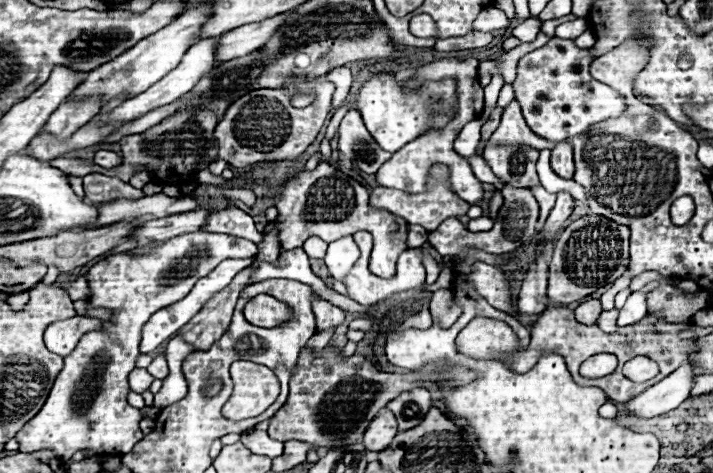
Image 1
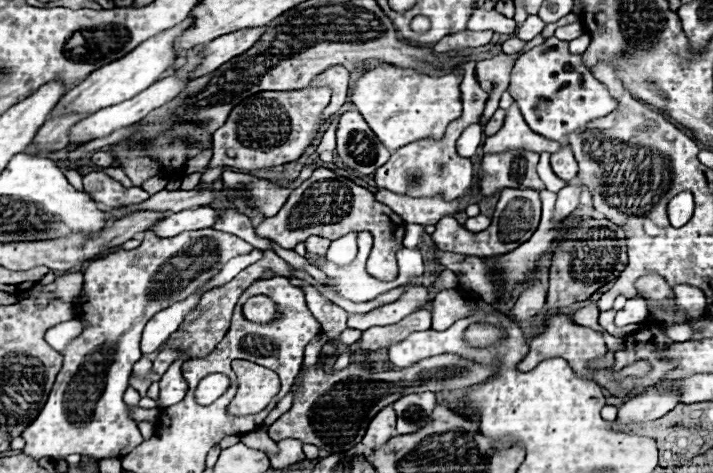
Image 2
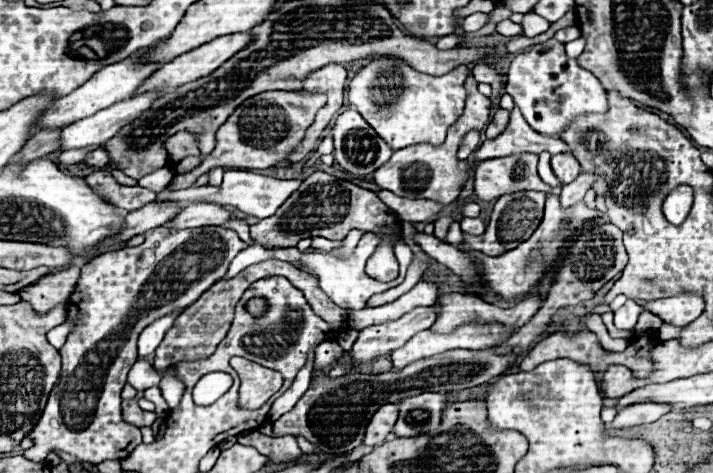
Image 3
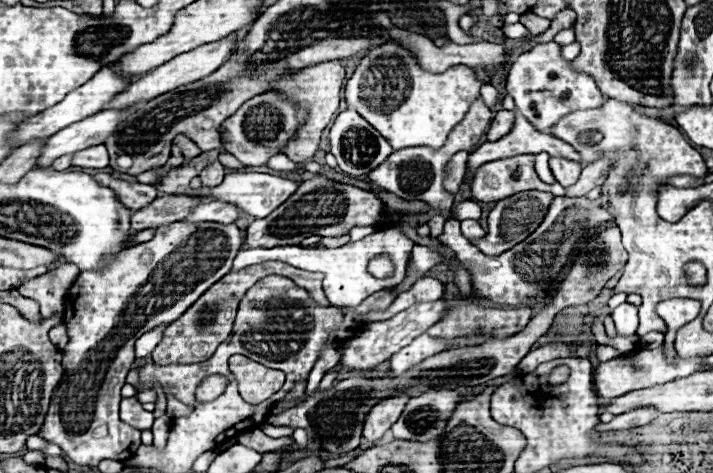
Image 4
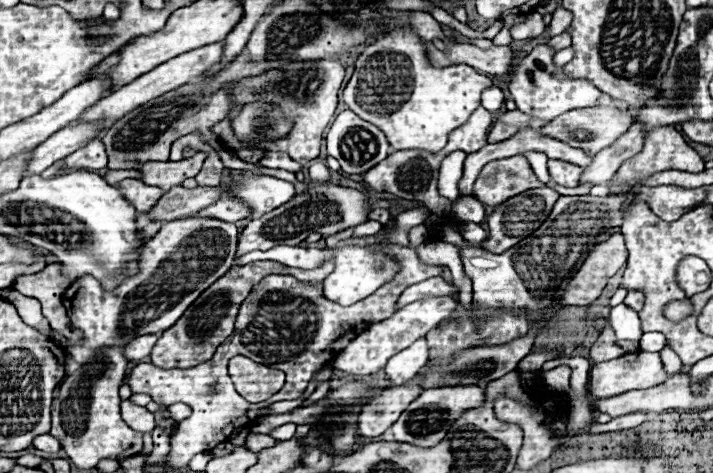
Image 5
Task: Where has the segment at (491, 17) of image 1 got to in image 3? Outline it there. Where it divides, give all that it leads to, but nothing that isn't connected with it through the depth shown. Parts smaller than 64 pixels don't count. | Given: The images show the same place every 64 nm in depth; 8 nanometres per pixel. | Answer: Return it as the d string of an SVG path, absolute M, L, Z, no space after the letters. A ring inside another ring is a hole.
M476 12L474 16L466 16L466 18L462 20L462 30L466 30L466 32L476 32L476 30L480 30L486 22L488 22L488 14ZM502 20L502 22L498 22L498 32L502 36L514 38L514 36L522 36L522 26L516 22L510 22L510 20Z

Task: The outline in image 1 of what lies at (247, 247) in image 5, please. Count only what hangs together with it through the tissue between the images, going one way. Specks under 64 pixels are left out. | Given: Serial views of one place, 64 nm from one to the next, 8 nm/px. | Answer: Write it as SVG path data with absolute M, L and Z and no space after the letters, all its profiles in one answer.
M322 162L316 170L300 172L298 176L286 182L284 190L276 196L278 218L274 222L268 222L264 232L276 228L282 248L292 250L302 246L304 240L314 234L326 242L334 242L350 232L354 234L358 230L368 230L374 236L374 250L370 255L369 269L380 278L392 278L396 274L396 258L408 248L408 224L402 218L388 214L386 210L376 210L368 206L368 200L370 194L362 184L332 168L330 164Z

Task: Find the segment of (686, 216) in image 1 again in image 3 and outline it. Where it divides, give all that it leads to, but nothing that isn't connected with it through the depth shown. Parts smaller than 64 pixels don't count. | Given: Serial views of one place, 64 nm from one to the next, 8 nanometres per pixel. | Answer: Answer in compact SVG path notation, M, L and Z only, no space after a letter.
M678 186L676 190L672 190L672 194L668 194L662 204L662 212L666 220L676 226L682 224L682 220L688 216L692 208L692 198L694 198L694 190L690 186Z

